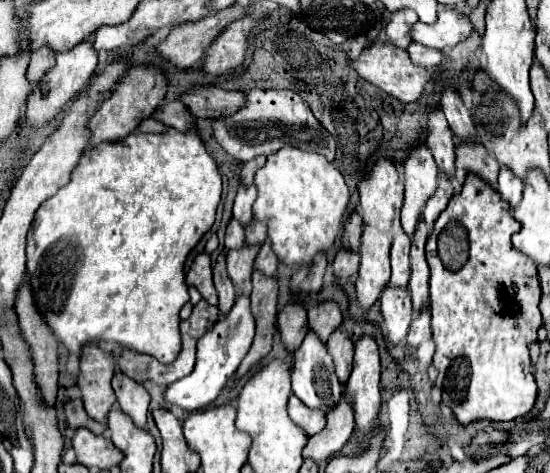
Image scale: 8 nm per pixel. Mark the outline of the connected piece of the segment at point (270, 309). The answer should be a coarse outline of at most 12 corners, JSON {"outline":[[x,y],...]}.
{"outline":[[252,274],[256,336],[236,376],[270,348],[276,326],[278,280]]}

